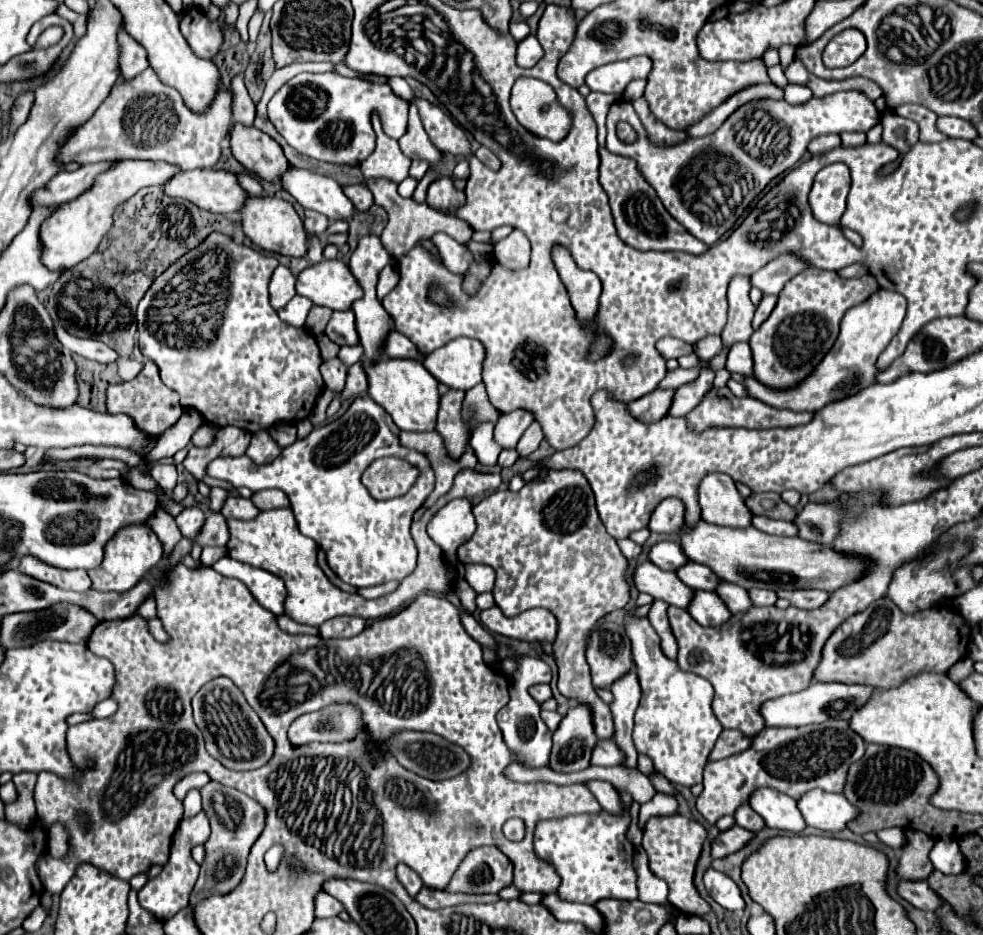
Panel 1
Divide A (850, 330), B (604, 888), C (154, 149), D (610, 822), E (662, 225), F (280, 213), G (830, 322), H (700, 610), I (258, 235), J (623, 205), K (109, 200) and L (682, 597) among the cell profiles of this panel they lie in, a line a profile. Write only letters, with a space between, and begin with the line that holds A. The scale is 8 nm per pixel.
A
B D
C
E J
F I
G
H
K
L

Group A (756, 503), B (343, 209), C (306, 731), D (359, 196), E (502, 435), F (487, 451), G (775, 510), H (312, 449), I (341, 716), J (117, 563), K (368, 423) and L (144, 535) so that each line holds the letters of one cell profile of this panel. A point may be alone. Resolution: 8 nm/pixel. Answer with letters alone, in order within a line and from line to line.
A G
B
C I
D
E
F
H K
J L

